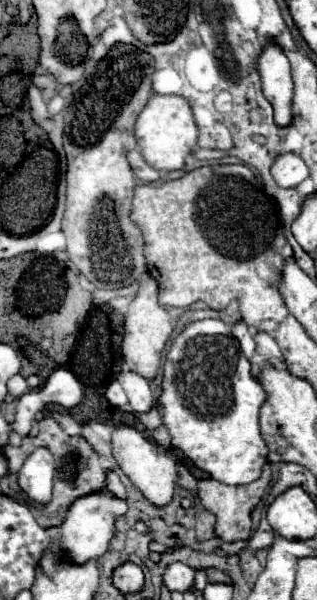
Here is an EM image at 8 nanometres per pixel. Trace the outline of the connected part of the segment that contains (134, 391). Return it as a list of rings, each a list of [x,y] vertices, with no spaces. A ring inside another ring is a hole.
[[[126,371],[126,373],[120,373],[118,381],[122,383],[128,399],[130,399],[130,405],[136,413],[148,413],[150,409],[154,409],[154,397],[152,397],[152,387],[150,387],[150,381],[132,373],[132,371]]]

